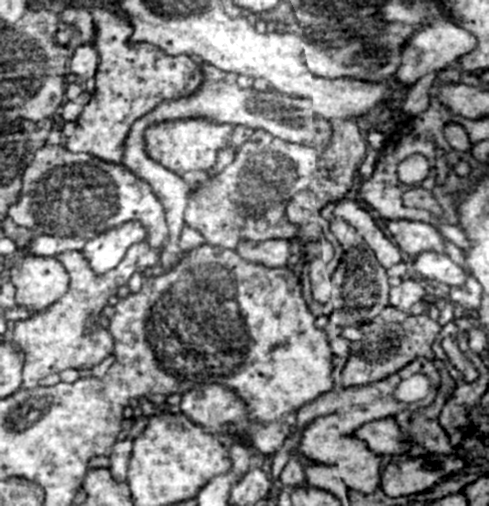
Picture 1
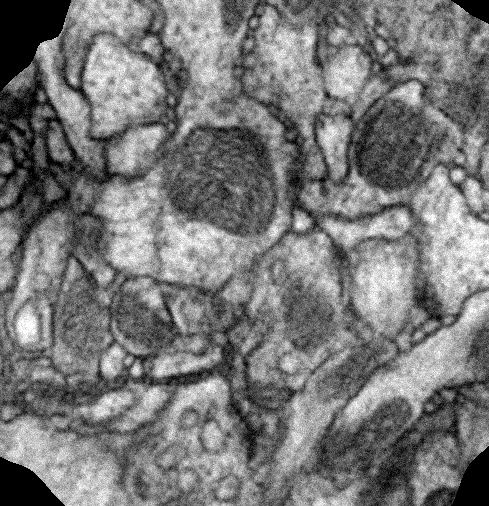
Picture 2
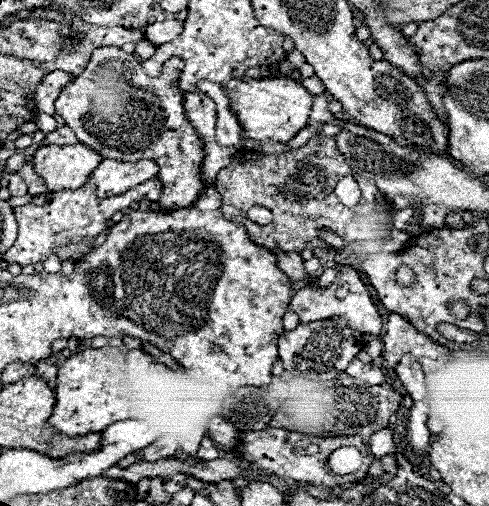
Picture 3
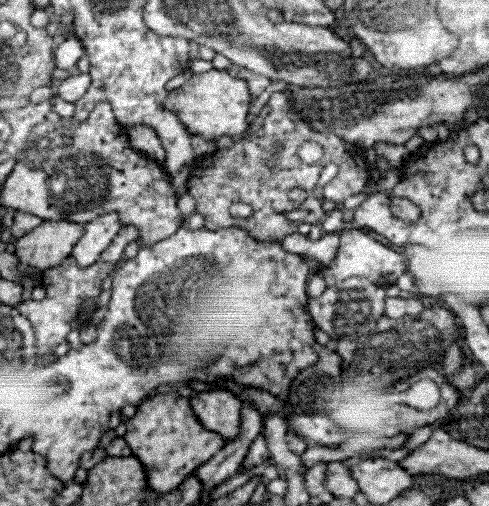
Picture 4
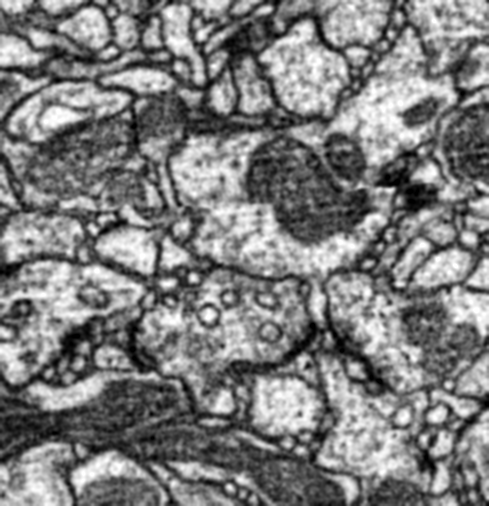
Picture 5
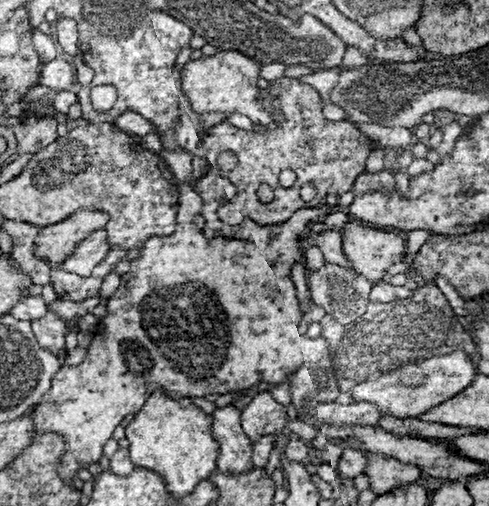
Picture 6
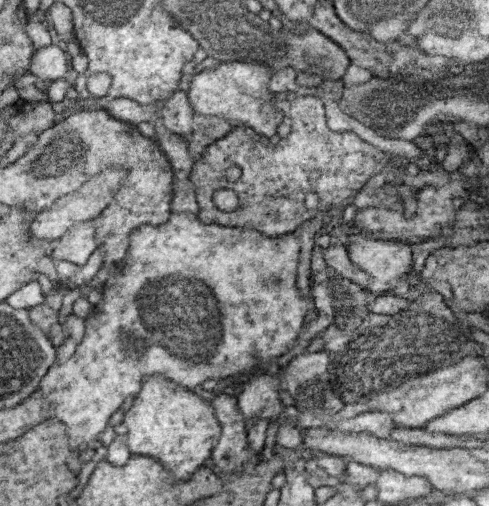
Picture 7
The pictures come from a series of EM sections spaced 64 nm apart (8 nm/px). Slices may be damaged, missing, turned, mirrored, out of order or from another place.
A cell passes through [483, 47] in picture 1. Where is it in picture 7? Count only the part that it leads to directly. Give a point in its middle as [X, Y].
[477, 6]

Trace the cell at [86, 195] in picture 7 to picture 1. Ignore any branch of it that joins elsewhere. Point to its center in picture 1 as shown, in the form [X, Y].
[39, 282]

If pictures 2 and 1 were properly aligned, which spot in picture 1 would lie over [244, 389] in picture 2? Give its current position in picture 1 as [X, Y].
[358, 167]

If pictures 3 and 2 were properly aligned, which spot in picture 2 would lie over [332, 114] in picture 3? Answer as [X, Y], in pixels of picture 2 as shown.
[373, 355]

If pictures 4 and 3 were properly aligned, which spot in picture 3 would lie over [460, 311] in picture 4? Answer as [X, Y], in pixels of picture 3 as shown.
[414, 398]

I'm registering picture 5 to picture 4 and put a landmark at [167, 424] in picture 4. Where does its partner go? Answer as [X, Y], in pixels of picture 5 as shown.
[307, 81]

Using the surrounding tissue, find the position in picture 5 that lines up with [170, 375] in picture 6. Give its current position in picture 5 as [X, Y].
[309, 142]

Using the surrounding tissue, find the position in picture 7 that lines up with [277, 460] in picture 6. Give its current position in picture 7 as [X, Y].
[273, 448]

